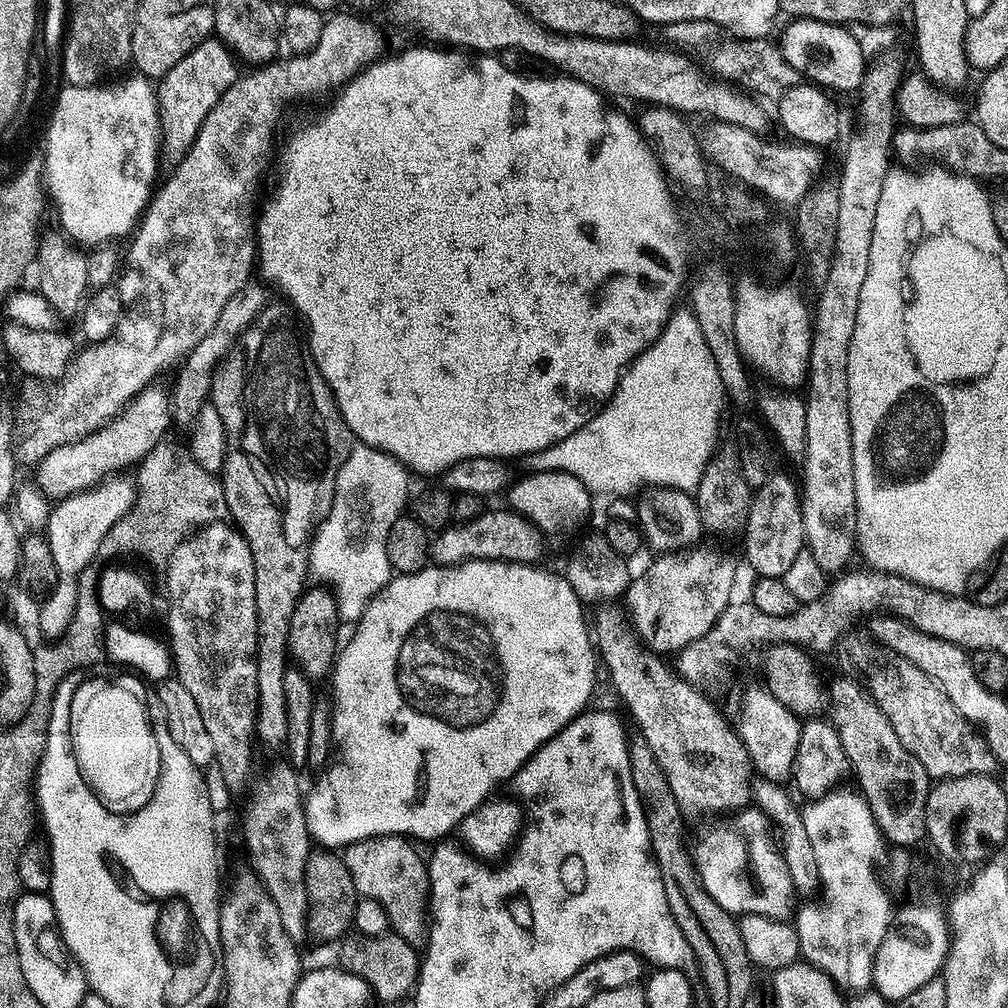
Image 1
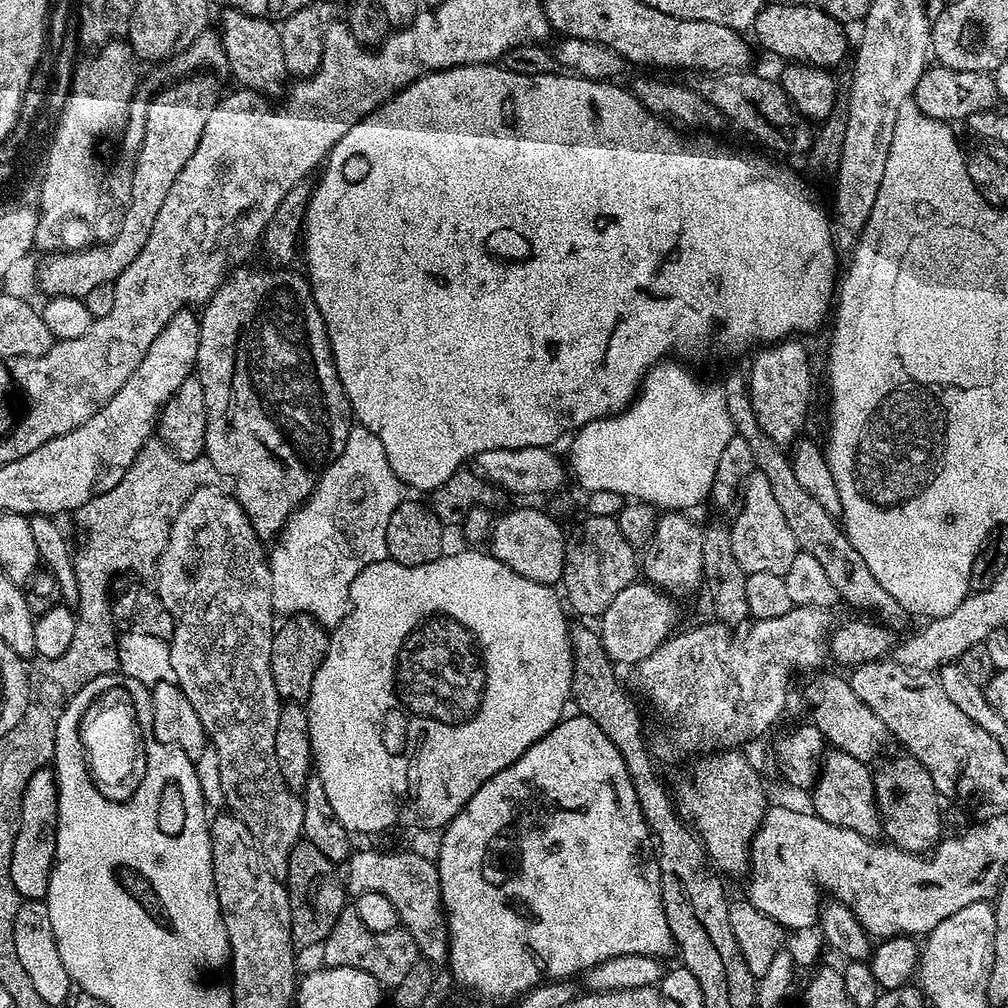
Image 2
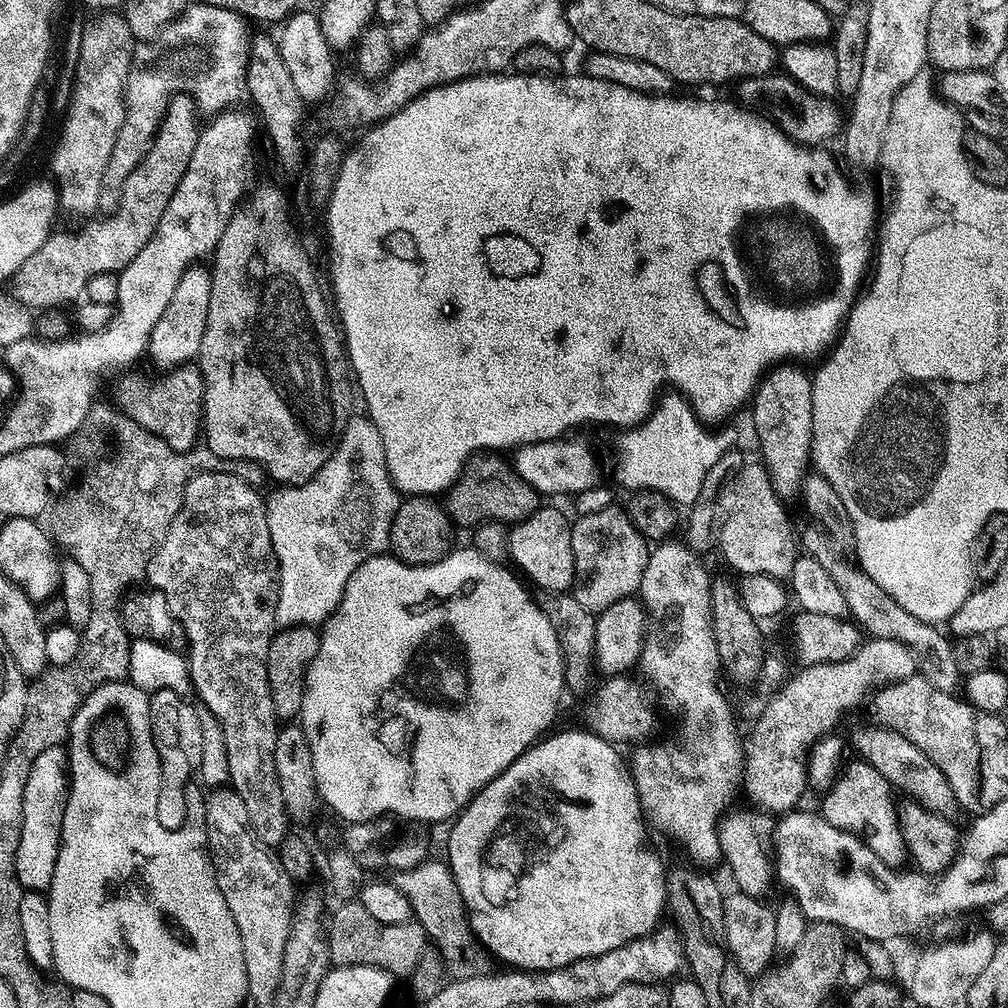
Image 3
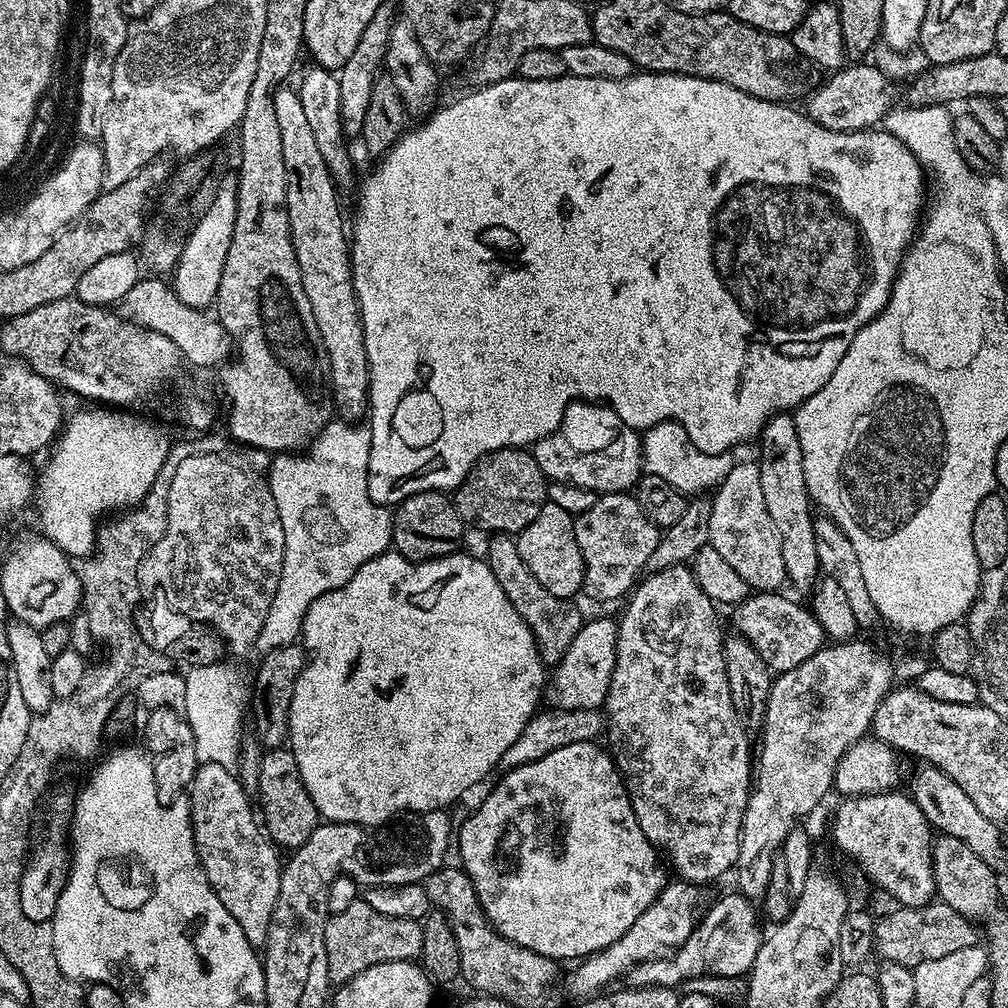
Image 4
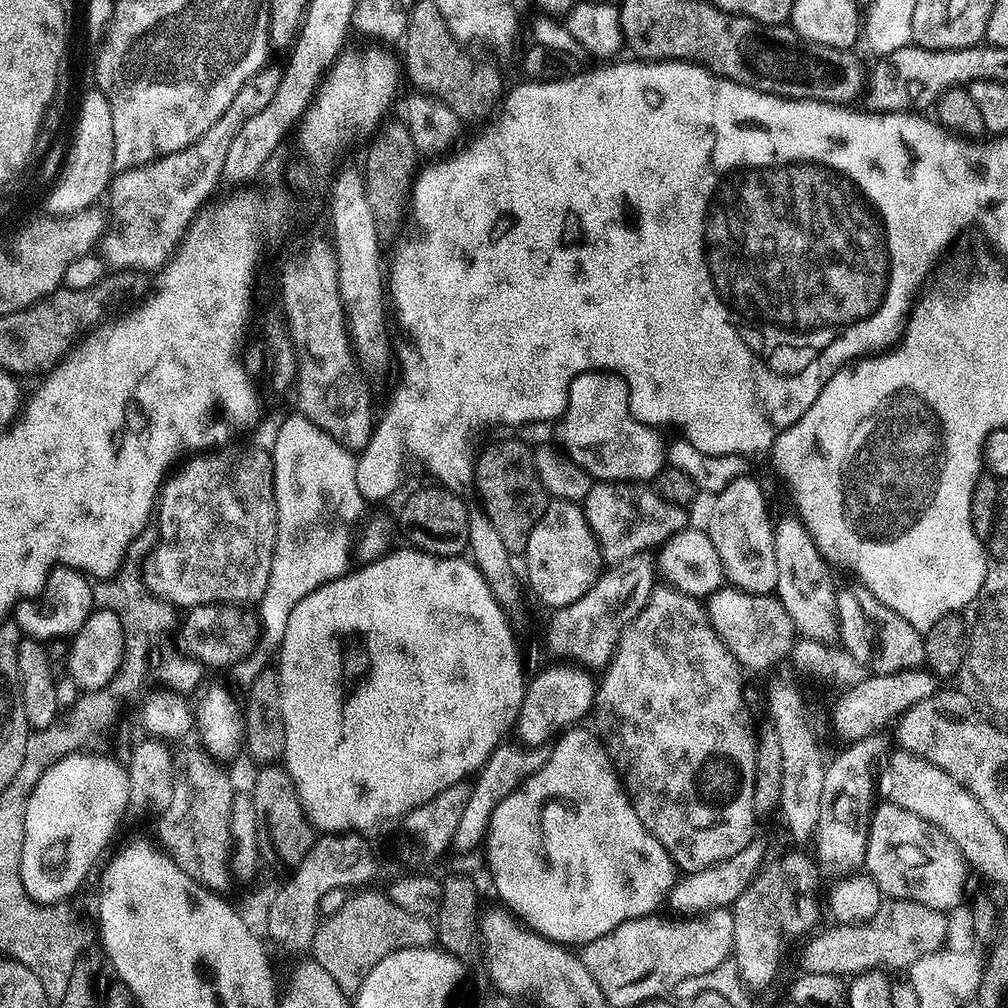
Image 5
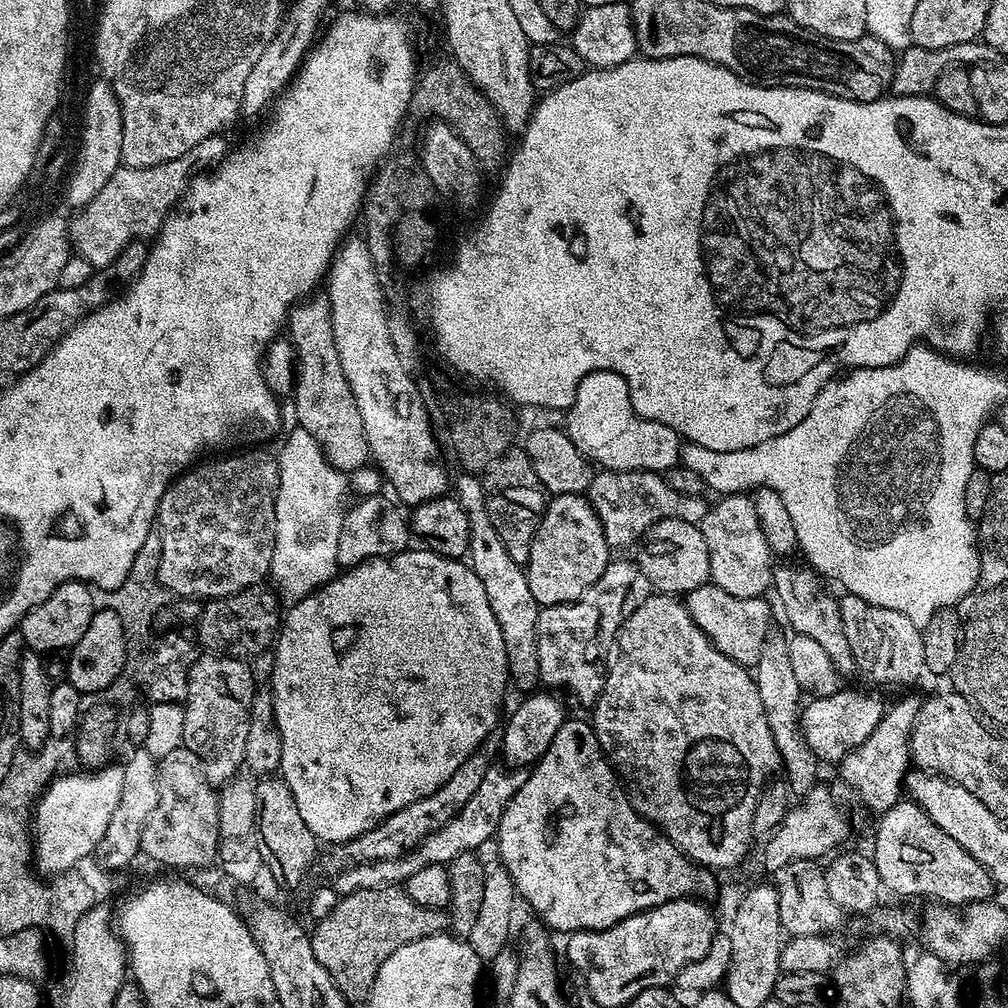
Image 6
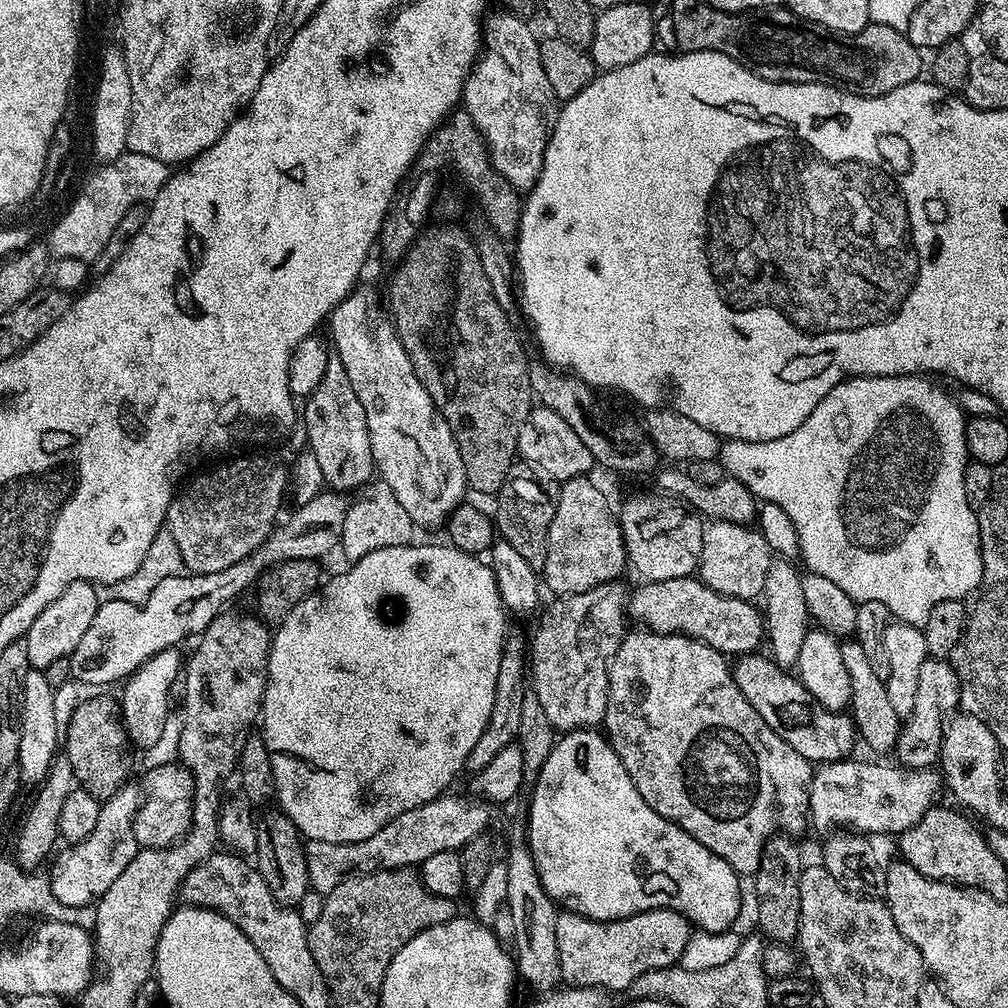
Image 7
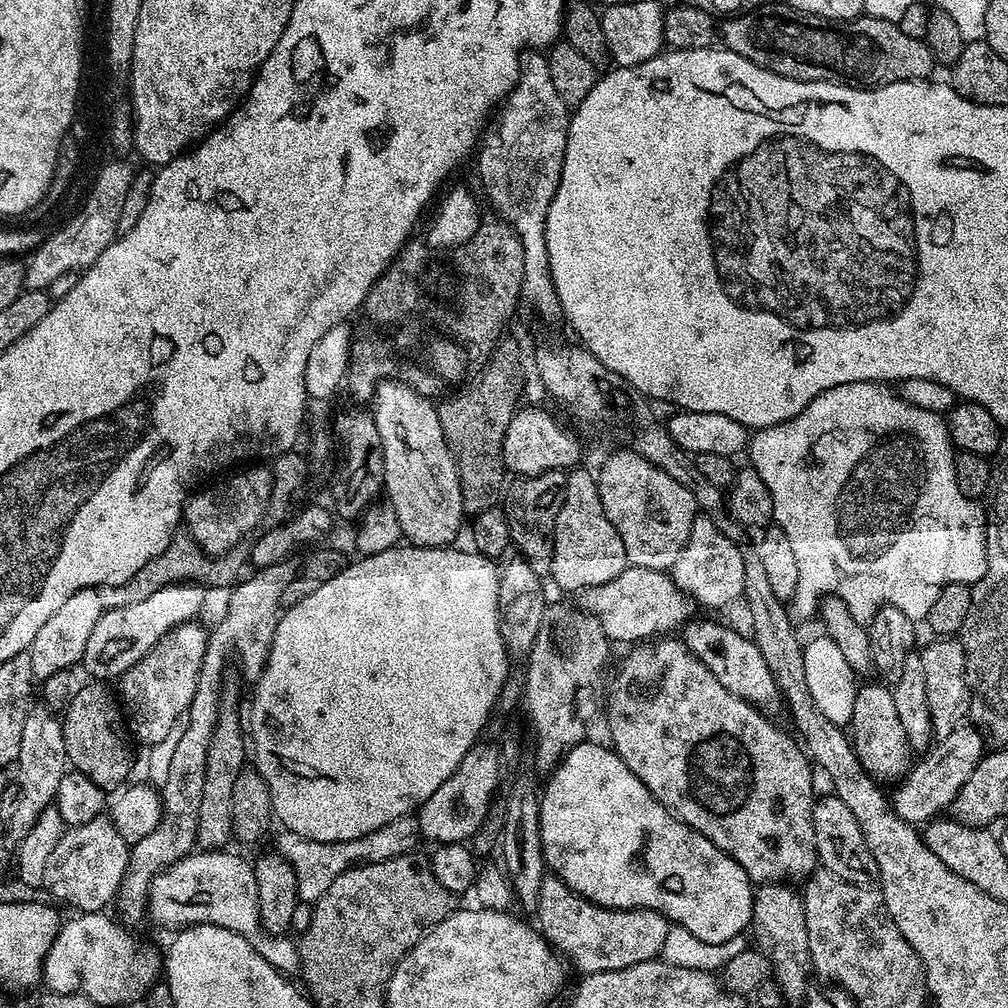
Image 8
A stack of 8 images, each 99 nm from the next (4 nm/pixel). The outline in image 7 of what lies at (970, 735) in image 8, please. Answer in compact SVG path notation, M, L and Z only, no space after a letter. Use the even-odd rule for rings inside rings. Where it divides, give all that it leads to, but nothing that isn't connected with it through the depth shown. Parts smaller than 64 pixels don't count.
M845 758L843 760L832 760L829 764L819 765L812 773L812 784L808 788L808 814L811 827L816 828L820 832L830 832L839 828L847 828L860 834L875 836L874 834L894 834L901 836L904 832L916 825L927 812L937 803L936 795L939 794L940 788L942 792L942 776L939 771L932 768L905 768L903 766L895 766L891 768L888 764L871 764L868 760L856 760L857 758Z

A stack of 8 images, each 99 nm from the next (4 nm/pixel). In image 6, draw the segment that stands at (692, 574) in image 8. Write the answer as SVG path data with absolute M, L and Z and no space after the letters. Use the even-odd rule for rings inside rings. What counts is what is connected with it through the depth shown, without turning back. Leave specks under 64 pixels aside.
M728 494L716 505L707 509L705 517L699 523L702 538L706 538L706 546L710 550L711 583L718 585L726 594L734 594L734 598L763 597L764 591L774 584L774 555L767 545L766 534L762 532L762 523L758 518L753 497L748 494Z

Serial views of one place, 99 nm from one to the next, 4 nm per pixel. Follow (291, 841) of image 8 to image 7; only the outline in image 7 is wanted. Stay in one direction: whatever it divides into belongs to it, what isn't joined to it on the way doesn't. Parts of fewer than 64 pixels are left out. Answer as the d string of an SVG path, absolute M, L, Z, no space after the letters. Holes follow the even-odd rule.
M452 795L439 796L437 800L426 802L414 810L406 810L406 814L398 814L398 818L382 826L378 834L362 838L362 842L339 844L308 840L304 845L304 857L310 888L326 894L348 876L365 876L371 872L412 868L442 850L454 852L463 848L487 829L484 827L491 822L493 809L489 801L483 798Z

